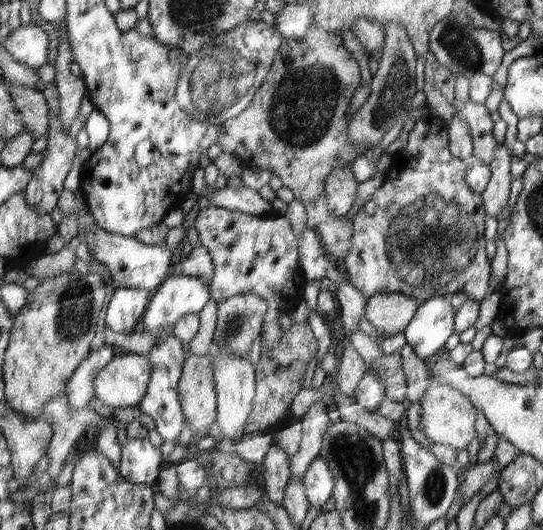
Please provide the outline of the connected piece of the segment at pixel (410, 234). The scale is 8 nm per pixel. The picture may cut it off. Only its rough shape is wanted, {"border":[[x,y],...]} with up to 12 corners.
{"border":[[427,105],[338,262],[367,299],[488,295],[481,195]]}

